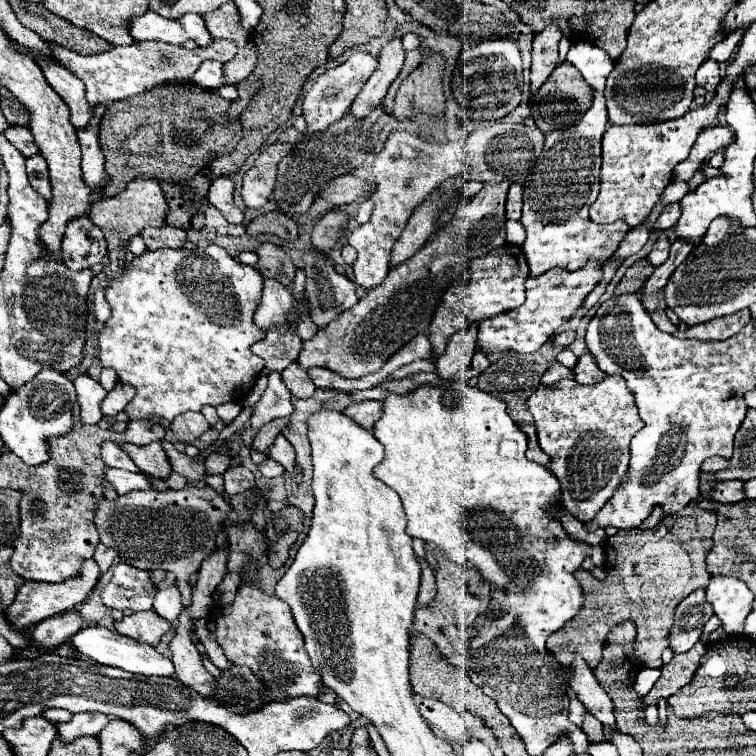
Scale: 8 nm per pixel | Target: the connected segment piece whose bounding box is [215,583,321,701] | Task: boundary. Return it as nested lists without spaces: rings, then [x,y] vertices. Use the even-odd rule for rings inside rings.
[[[241,585],[235,601],[217,613],[217,641],[227,659],[237,665],[249,667],[267,687],[271,701],[285,701],[301,695],[317,695],[321,677],[311,665],[305,649],[303,635],[299,633],[291,609],[285,601],[265,595],[257,585]]]

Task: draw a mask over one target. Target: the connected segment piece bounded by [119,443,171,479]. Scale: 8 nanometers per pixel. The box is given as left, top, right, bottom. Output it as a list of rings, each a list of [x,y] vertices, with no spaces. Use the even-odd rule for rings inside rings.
[[[159,443],[151,445],[119,445],[123,451],[129,453],[129,457],[135,461],[135,465],[147,473],[161,479],[167,479],[171,473],[171,465],[167,461],[167,455]]]

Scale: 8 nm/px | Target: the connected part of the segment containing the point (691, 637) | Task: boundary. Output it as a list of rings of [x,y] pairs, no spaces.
[[[695,589],[675,609],[675,623],[669,635],[669,647],[677,653],[689,651],[701,639],[703,627],[711,615],[713,609],[711,605],[707,605],[705,589]]]

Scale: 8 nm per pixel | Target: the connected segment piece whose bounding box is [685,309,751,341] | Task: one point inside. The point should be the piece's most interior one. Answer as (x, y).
(722, 328)

